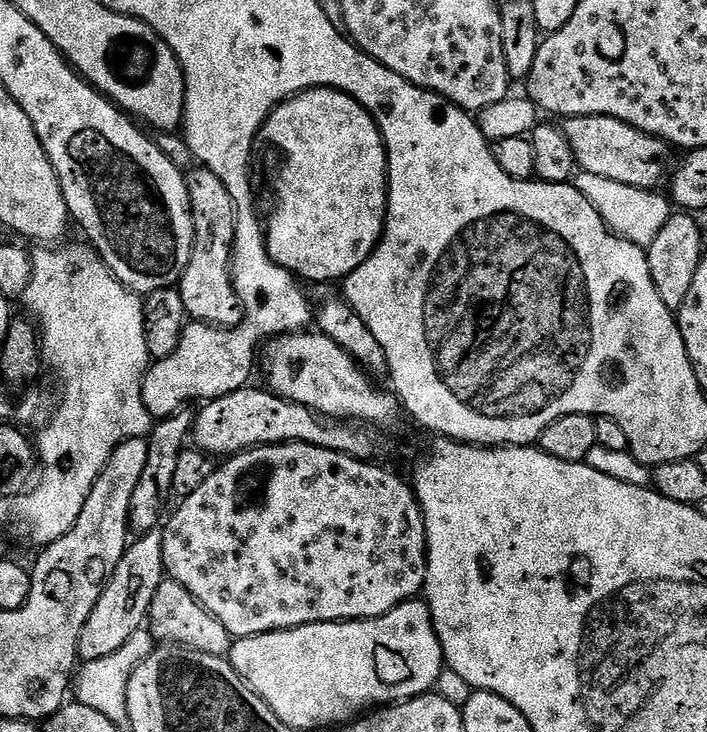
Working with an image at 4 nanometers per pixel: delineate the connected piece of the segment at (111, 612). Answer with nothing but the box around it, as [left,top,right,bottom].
[79,529,165,663]

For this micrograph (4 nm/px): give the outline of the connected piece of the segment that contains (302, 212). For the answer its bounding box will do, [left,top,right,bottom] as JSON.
[262,88,388,281]

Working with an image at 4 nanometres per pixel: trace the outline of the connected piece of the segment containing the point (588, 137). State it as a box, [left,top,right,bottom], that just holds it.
[562,116,674,190]

